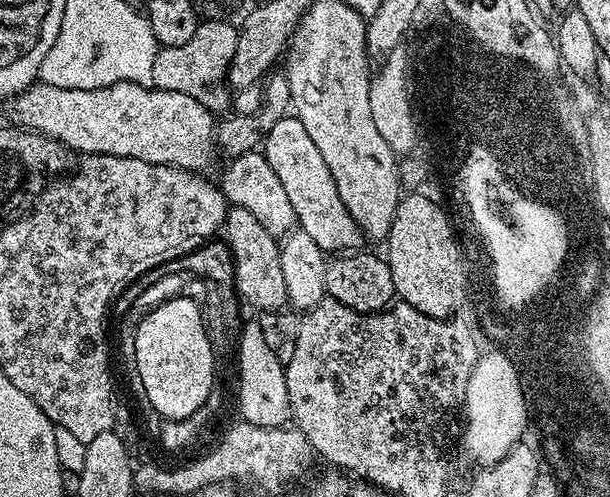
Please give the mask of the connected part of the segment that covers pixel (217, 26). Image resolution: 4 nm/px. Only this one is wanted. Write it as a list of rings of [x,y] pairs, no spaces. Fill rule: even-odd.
[[[201,21],[194,36],[190,36],[186,44],[160,46],[158,52],[151,55],[151,85],[158,90],[182,92],[186,96],[197,98],[210,111],[224,110],[230,106],[230,90],[224,81],[228,77],[231,60],[234,59],[236,44],[238,34],[235,25],[231,26],[228,22]]]

